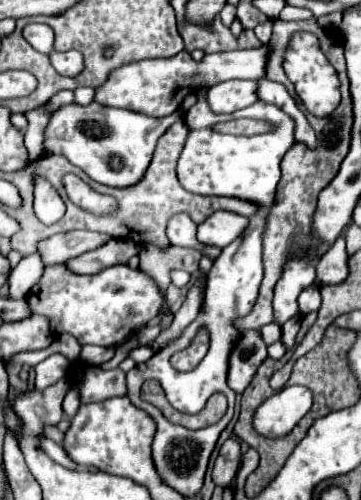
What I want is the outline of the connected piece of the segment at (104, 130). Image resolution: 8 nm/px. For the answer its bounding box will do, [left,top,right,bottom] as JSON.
[44,103,182,187]

